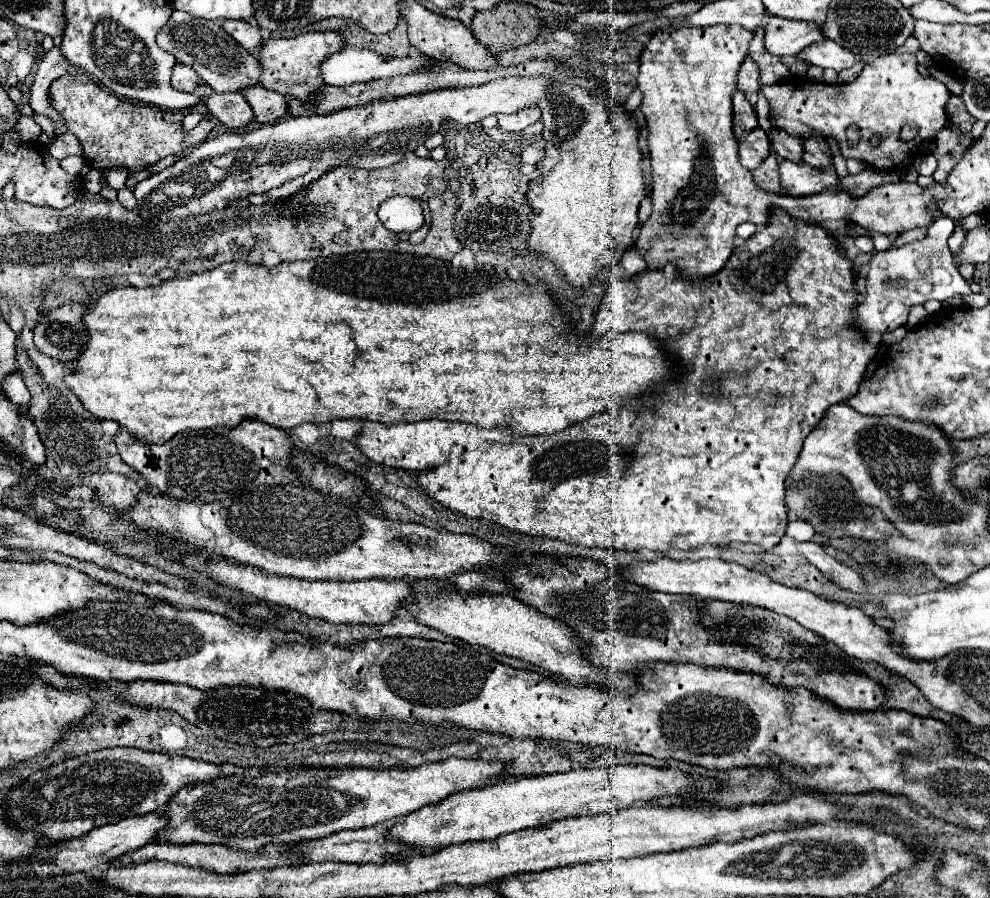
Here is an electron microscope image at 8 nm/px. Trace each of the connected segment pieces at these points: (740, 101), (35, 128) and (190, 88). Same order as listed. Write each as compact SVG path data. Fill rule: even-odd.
M739 90L733 94L733 112L735 112L733 116L735 136L741 140L747 132L751 132L757 126L757 114L755 114L755 108L745 98L745 94Z
M21 116L17 130L15 130L23 142L33 142L41 136L41 126L31 116Z
M177 64L177 66L173 68L171 84L175 84L175 88L179 88L181 92L195 92L201 82L203 82L203 80L199 78L199 74L197 74L191 66Z

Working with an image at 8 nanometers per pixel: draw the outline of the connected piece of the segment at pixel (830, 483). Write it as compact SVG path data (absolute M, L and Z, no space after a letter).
M807 474L801 482L793 482L791 476L785 480L787 492L787 516L789 520L805 520L809 522L817 534L823 534L827 538L861 538L861 540L875 540L883 542L889 536L895 536L895 526L885 520L883 512L875 506L861 504L851 490L851 484L843 480L841 474Z

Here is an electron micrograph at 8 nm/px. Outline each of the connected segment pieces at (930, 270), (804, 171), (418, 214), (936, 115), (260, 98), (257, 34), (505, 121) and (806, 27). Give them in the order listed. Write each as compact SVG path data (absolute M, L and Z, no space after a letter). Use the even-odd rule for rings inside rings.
M939 218L927 228L927 236L923 240L909 242L901 248L877 252L873 256L873 260L869 262L869 274L865 278L867 290L863 302L855 308L857 324L861 330L865 330L867 336L891 332L899 326L905 326L911 306L925 304L931 298L945 302L947 298L965 296L971 292L969 282L951 264L951 250L947 246L947 240L953 230L953 220Z
M781 162L781 188L791 196L809 196L833 188L839 184L839 176L835 174L833 166L827 168L813 168L809 164L795 164L795 162Z
M409 196L389 198L379 206L379 220L391 232L415 232L423 224L423 208L421 202Z
M887 54L869 62L861 76L851 84L821 84L807 82L799 78L785 80L785 84L763 88L769 106L771 120L777 128L787 130L793 136L833 136L841 142L843 158L863 160L877 170L903 170L909 158L921 154L923 148L935 142L937 132L947 126L947 100L949 90L945 84L931 76L921 76L917 72L915 54ZM905 124L917 124L919 134L911 142L903 142L899 132ZM847 126L859 126L859 142L847 142ZM879 136L879 144L873 146L871 138Z
M255 86L255 88L247 88L247 92L243 92L243 96L247 98L249 106L253 108L255 120L261 124L263 122L275 124L287 114L287 98L273 90Z
M223 20L221 22L221 26L243 46L243 48L247 48L249 52L259 52L261 50L261 46L263 46L263 36L261 36L261 30L255 26L255 24L251 24L251 22L247 22L247 20Z
M531 106L531 108L519 110L517 114L499 114L497 118L499 118L499 126L505 132L521 132L529 124L533 124L541 118L541 110L537 106Z
M771 16L765 24L765 48L773 56L795 56L799 50L823 40L821 28L815 24L799 24L795 20L779 20Z

